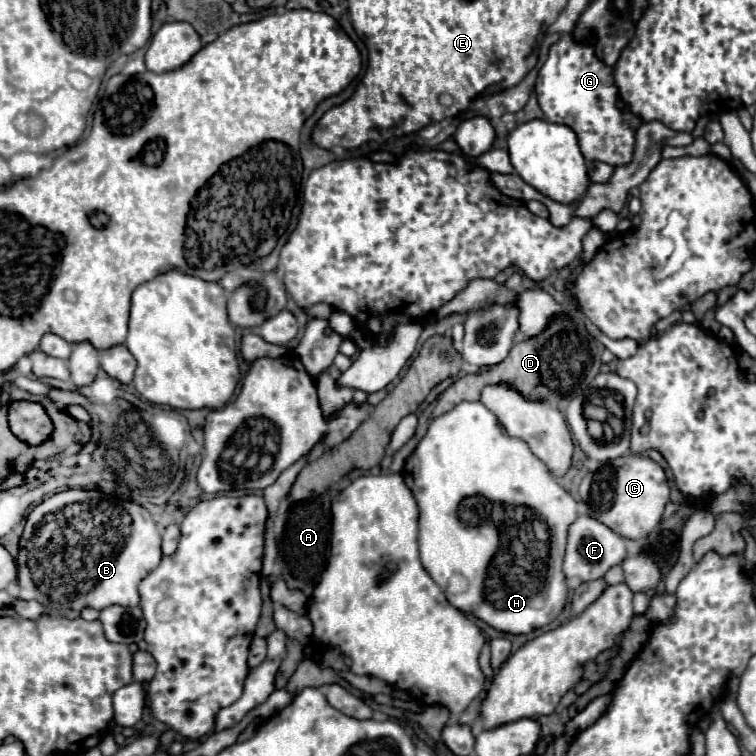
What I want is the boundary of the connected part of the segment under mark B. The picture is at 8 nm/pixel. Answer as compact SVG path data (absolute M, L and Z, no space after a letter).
M69 488L53 494L51 498L37 504L27 516L25 530L19 544L17 556L17 580L19 598L37 600L51 604L57 610L83 610L87 606L103 610L105 606L137 606L139 604L139 582L161 562L161 536L151 514L131 502L119 500L101 490L79 490Z

